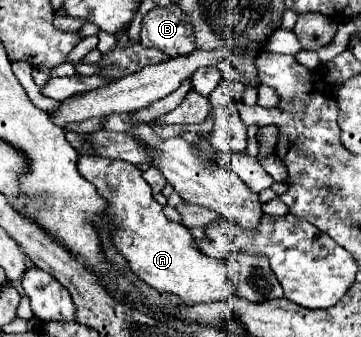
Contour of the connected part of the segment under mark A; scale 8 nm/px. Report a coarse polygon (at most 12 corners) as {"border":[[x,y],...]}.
{"border":[[78,158],[132,272],[182,306],[236,298],[134,164]]}

